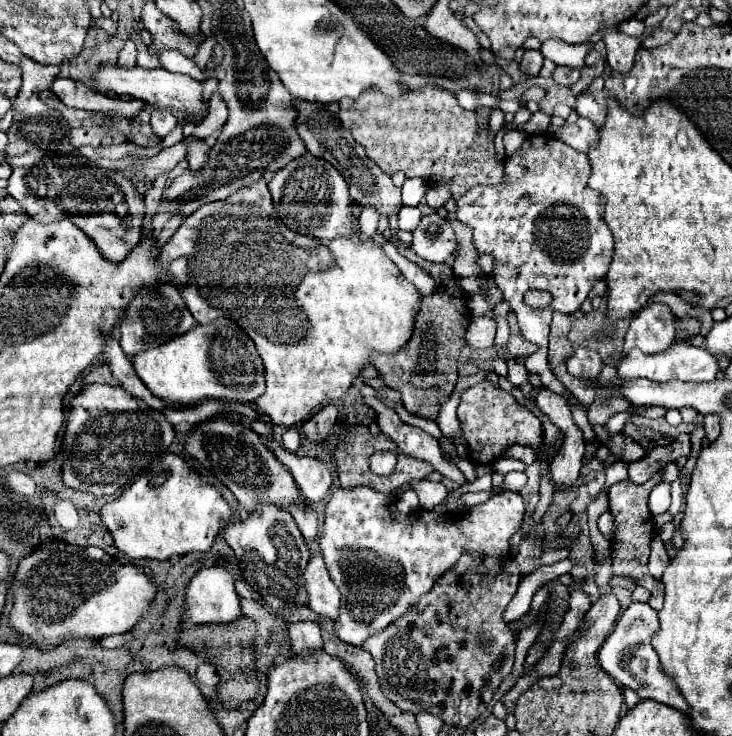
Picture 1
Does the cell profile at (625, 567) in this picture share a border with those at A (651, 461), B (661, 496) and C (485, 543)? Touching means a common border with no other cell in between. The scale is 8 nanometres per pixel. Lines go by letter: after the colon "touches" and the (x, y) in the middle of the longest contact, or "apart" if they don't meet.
A: touches (644, 481)
B: touches (649, 496)
C: apart

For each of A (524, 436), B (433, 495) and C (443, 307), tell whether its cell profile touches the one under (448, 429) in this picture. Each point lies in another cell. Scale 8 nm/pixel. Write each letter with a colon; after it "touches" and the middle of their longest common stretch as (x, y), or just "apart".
A: touches (460, 427)
B: apart
C: touches (441, 405)

